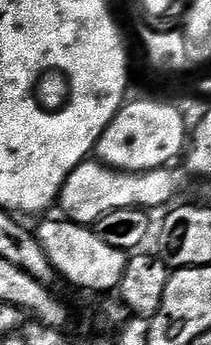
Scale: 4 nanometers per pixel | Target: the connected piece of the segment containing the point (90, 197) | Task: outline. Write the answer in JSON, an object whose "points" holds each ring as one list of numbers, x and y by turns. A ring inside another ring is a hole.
{"points":[[89,159,82,162,60,188,58,209,61,209,64,212,61,214,74,224,92,227,98,219,102,219,104,213,110,211,137,207,153,211,152,209,158,208,159,205,168,207,173,204,172,196,180,189,180,181,172,171,171,168,165,167,151,169,145,173,121,173,109,165,101,165,99,161]]}

